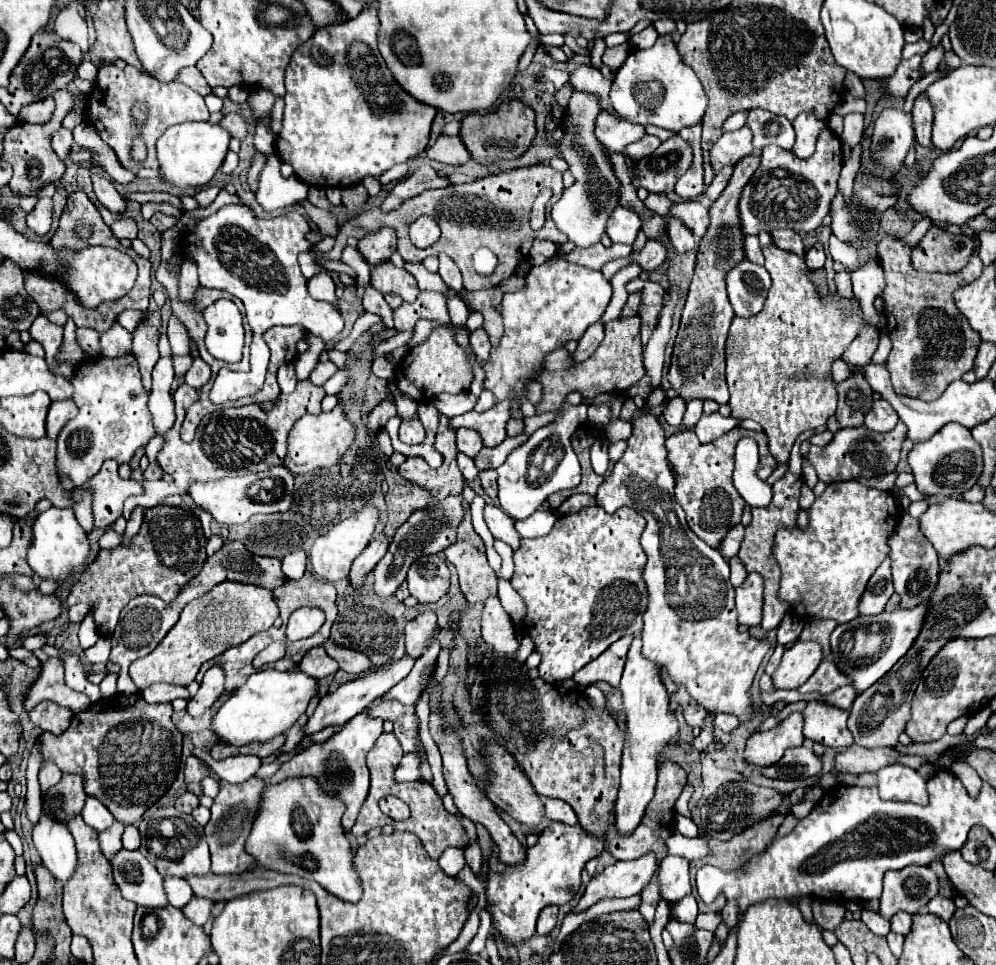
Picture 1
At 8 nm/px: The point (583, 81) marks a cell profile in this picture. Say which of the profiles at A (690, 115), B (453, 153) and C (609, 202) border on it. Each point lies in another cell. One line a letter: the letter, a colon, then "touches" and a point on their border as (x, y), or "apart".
A: touches (611, 104)
B: apart
C: touches (591, 94)

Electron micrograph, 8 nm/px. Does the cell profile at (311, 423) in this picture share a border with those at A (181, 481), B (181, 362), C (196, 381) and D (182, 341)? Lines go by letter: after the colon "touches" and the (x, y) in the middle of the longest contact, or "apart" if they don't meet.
A: touches (291, 428)
B: apart
C: apart
D: apart

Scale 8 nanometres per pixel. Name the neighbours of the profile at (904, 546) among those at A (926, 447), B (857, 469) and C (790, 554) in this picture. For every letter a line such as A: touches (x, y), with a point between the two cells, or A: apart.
A: apart
B: apart
C: touches (891, 534)

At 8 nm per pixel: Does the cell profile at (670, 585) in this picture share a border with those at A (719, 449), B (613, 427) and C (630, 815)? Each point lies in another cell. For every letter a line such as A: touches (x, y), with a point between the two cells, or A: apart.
A: touches (680, 505)
B: touches (631, 430)
C: touches (644, 655)

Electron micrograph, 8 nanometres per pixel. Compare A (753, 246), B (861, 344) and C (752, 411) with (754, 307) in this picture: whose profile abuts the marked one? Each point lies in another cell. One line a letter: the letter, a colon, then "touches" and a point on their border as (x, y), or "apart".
A: touches (753, 262)
B: apart
C: touches (766, 296)

